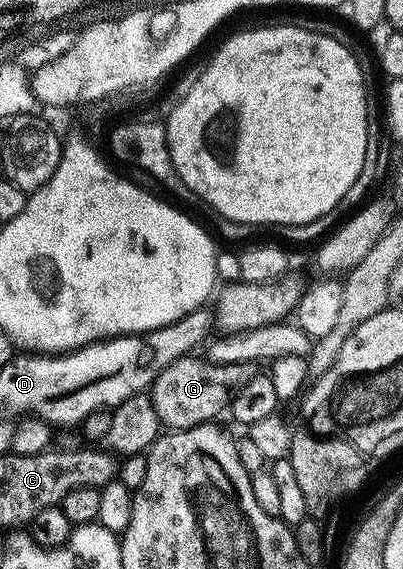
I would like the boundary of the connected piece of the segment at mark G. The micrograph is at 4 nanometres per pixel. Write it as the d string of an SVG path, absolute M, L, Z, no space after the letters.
M184 356L167 364L159 372L153 385L147 393L153 408L157 413L157 419L162 427L170 431L186 430L192 426L203 426L217 420L222 413L226 413L227 407L233 401L233 395L259 373L258 367L252 362L245 363L215 363L208 357Z

